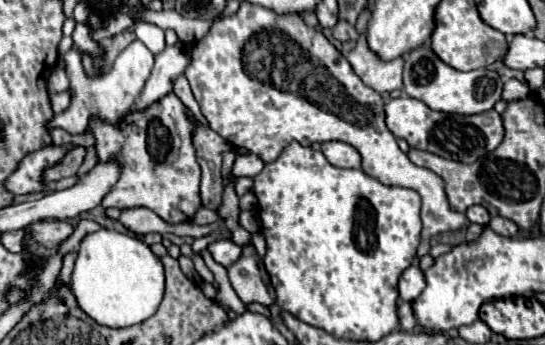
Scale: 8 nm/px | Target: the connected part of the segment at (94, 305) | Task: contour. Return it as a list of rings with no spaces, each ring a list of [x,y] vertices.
[[[97,230],[87,234],[77,250],[71,290],[81,310],[95,322],[109,328],[125,328],[153,316],[165,292],[165,274],[159,258],[135,236],[115,230]]]

